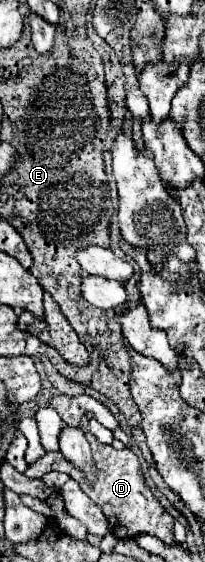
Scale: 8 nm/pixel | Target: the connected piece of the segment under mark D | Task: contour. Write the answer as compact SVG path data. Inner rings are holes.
M87 433L87 441L91 445L93 461L97 467L97 479L93 483L91 481L87 483L85 475L79 469L75 469L59 451L47 453L41 459L37 459L33 465L29 465L25 475L29 479L35 479L35 477L41 479L49 471L67 473L73 481L79 483L79 487L85 491L85 495L91 497L91 501L103 509L103 513L109 521L109 529L117 539L133 539L137 535L153 535L153 537L161 539L165 545L171 545L173 543L173 517L167 515L167 511L161 507L161 503L153 497L151 489L145 485L141 463L137 459L137 455L131 449L117 451L111 445L99 443L93 433Z

